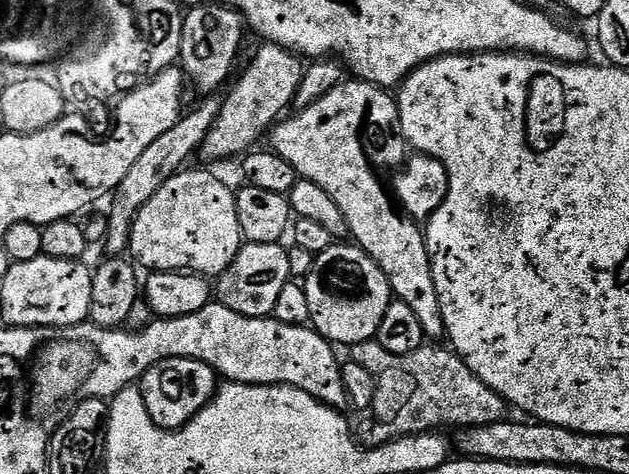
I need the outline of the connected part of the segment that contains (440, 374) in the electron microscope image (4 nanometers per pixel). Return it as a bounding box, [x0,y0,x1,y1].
[369,344,505,436]

